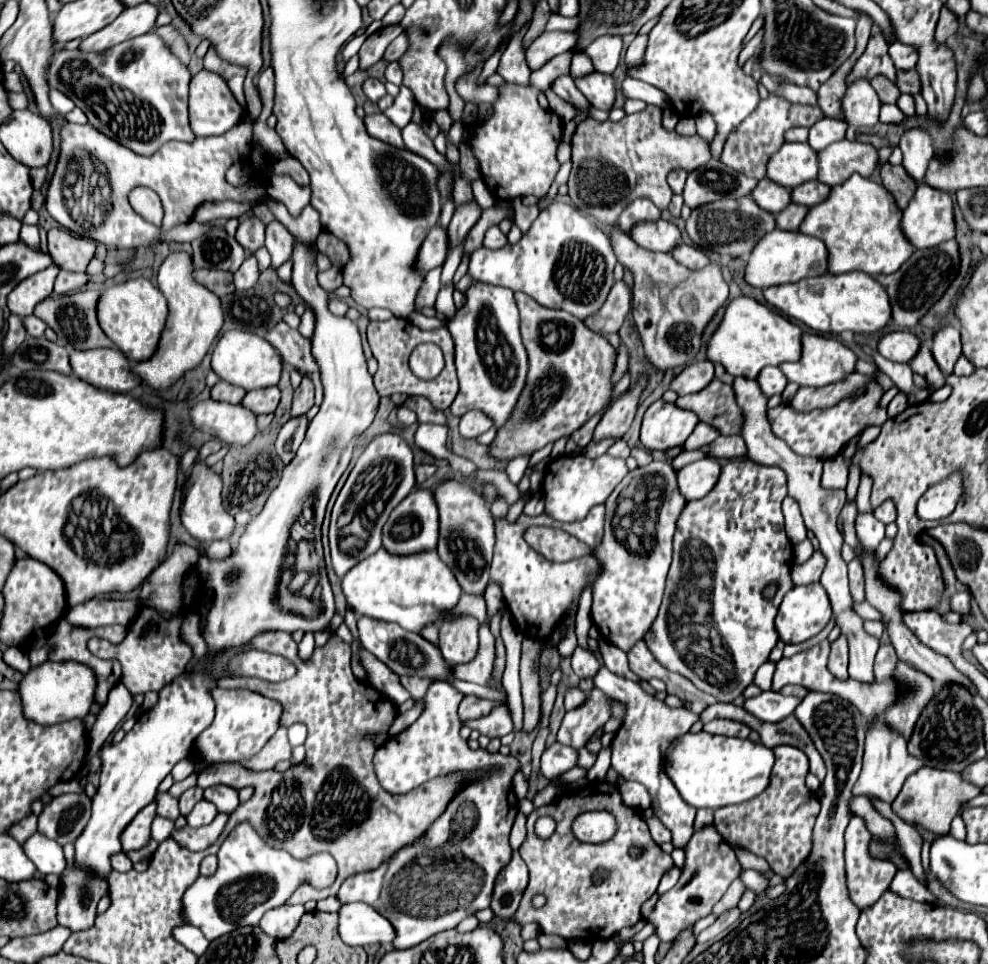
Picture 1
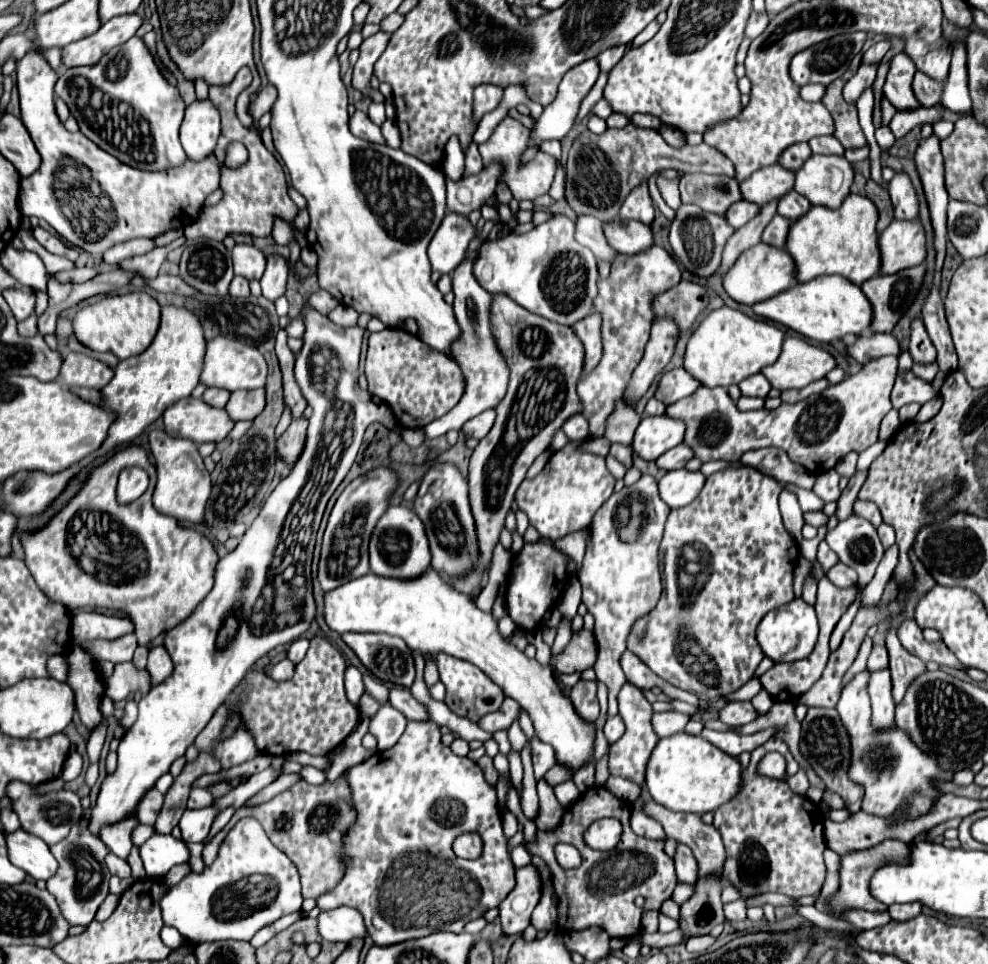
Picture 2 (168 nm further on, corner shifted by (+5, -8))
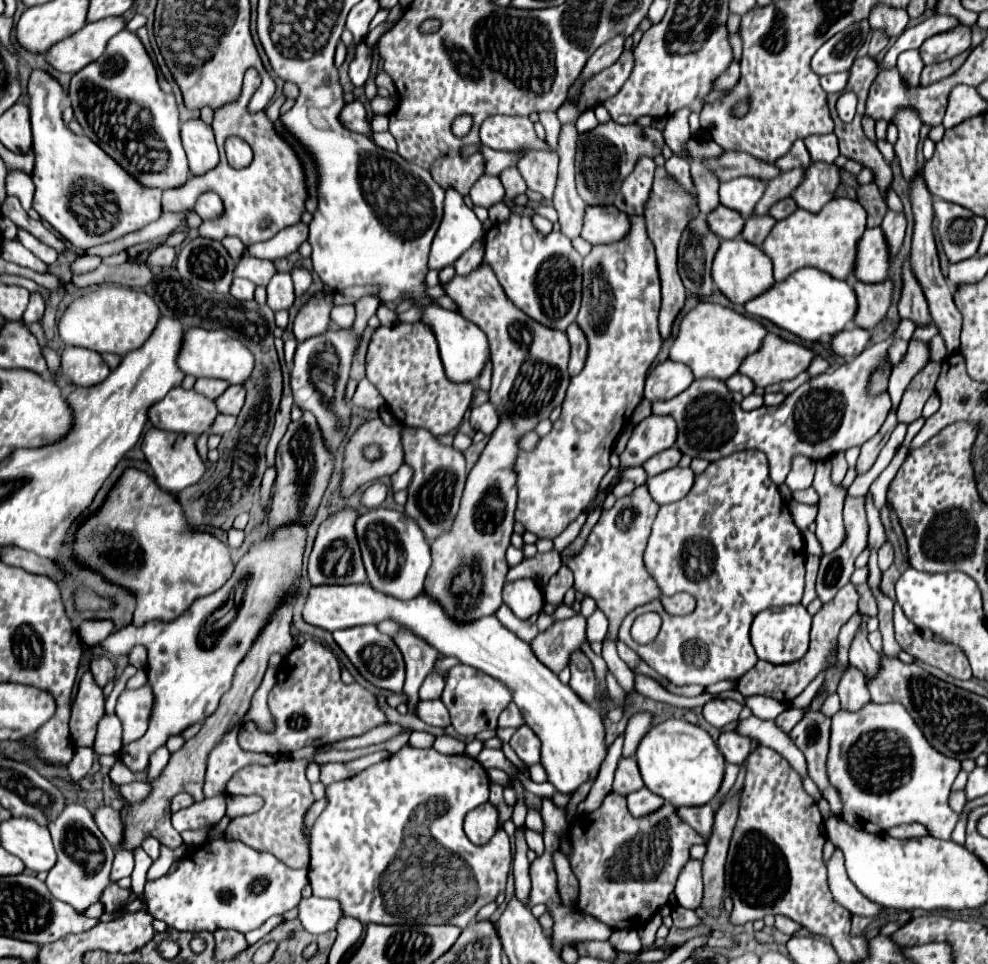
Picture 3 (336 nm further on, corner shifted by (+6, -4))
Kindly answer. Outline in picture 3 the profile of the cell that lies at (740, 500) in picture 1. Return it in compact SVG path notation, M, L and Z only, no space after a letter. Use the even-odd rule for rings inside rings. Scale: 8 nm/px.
M759 450L735 452L725 460L711 462L703 474L695 476L693 488L683 500L661 506L643 560L661 594L673 596L677 592L689 592L695 596L697 608L687 616L671 616L665 612L661 600L651 600L625 616L619 628L619 640L677 686L699 684L705 688L719 680L739 680L759 660L749 642L749 626L753 618L765 608L775 604L801 604L803 598L805 542L789 514L787 502L779 494L779 488L769 480L769 464ZM645 612L657 612L663 618L663 626L651 644L637 644L629 630L633 620Z

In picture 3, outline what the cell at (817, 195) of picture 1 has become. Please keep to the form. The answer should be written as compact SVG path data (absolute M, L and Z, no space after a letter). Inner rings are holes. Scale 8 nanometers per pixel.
M785 198L785 200L779 200L777 204L773 204L769 208L769 216L773 216L775 220L783 220L783 218L791 216L795 210L797 210L795 200L793 198Z

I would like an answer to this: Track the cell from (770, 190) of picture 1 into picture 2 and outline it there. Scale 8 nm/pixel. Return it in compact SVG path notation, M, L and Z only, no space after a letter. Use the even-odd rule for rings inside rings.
M740 200L740 202L736 202L734 206L728 208L726 218L728 218L730 226L734 226L734 228L742 228L746 222L750 222L754 216L758 216L760 210L762 210L762 208L760 208L756 202Z

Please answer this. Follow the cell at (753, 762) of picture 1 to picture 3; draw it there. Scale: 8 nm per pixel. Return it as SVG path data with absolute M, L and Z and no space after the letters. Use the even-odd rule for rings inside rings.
M669 718L641 738L635 758L639 756L639 770L645 786L665 798L673 806L701 806L715 798L725 772L725 758L719 754L713 738L697 724Z

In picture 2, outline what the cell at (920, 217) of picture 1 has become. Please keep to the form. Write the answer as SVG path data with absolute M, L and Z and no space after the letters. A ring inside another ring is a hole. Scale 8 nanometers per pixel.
M920 218L892 220L892 224L880 234L880 252L880 274L900 272L922 264L926 260L926 234Z

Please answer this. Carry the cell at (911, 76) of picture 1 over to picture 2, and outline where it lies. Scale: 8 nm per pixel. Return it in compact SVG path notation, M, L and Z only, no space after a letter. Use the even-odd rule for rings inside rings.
M916 72L914 82L912 82L912 90L914 90L916 100L922 106L932 106L932 104L940 102L940 96L942 96L942 86L940 84L934 84L934 80L930 80L922 72Z

